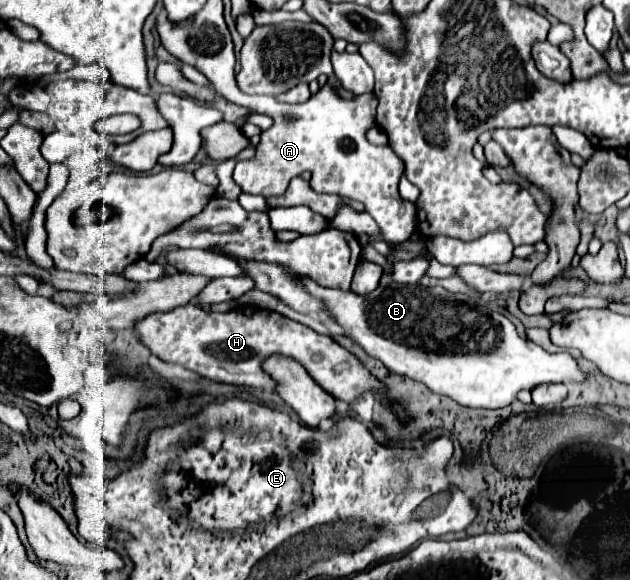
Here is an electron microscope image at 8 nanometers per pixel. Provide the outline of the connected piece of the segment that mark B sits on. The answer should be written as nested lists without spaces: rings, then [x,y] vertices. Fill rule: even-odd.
[[[302,277],[306,289],[320,297],[336,321],[342,325],[344,333],[356,341],[370,357],[380,359],[392,373],[406,375],[424,383],[430,391],[446,395],[464,407],[482,409],[502,409],[508,407],[516,395],[526,389],[532,391],[542,383],[584,383],[588,375],[578,367],[570,353],[548,353],[530,339],[522,339],[510,319],[498,311],[490,311],[464,293],[450,293],[442,287],[414,287],[414,285],[390,285],[378,287],[368,297],[360,297],[352,291],[338,291],[316,285],[312,279]]]

